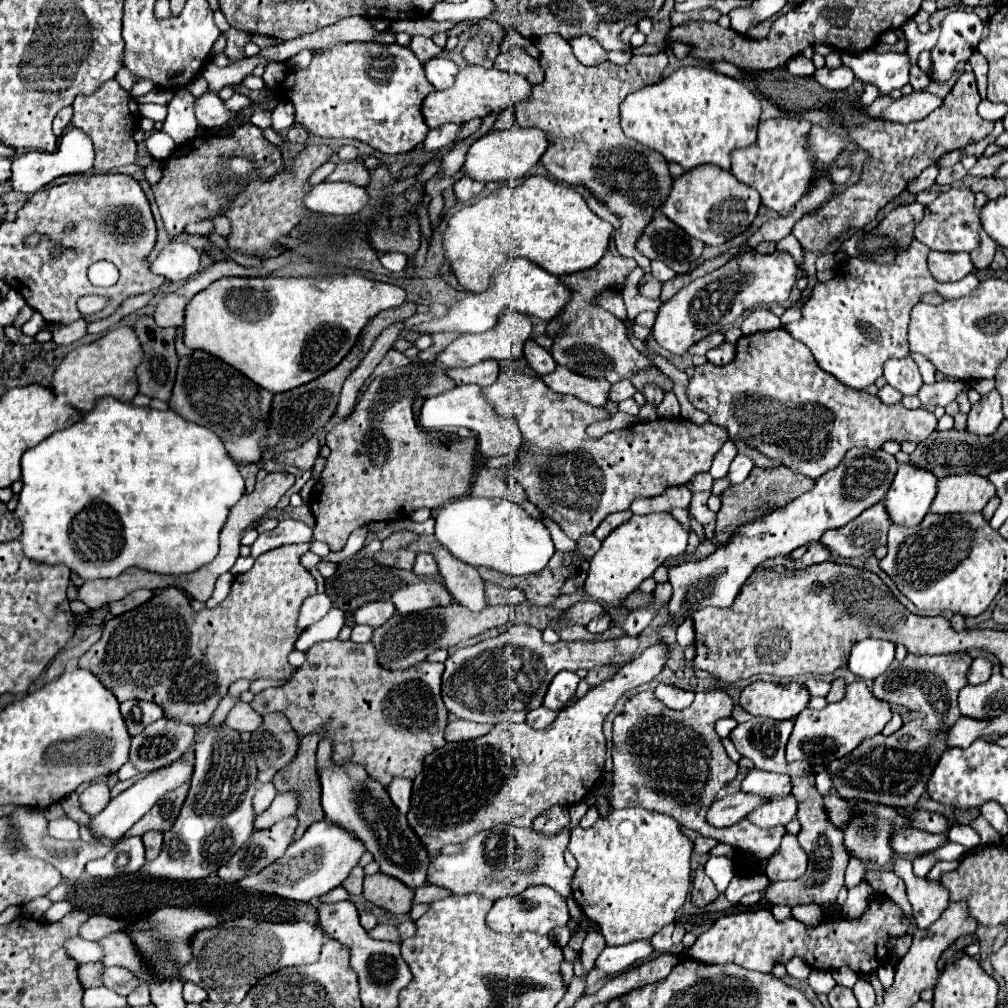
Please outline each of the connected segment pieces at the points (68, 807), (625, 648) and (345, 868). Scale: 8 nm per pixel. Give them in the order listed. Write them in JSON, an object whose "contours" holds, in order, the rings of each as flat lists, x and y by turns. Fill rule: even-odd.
{"contours":[[[72,792,65,797,67,798,61,800,60,805,65,811,66,815,78,824,88,827,90,816,81,810,79,800,77,798,73,798,78,797,78,793]],[[529,624,509,626,509,630,497,638,483,640,475,646,455,650,445,660,441,694,447,710,457,718,471,722,525,722,525,714,539,708,547,686,561,670,593,668,599,664,625,664,635,658,639,640,635,636,621,636,615,640,595,642,557,642,547,644,541,638,541,630]],[[321,820,319,824,311,824,301,840,293,842,285,856,271,866,263,868,257,874,245,876,243,880,231,884,235,888,247,890,247,892,263,892,263,894,279,894,281,898,301,900,309,902,315,900,335,886,339,886,351,872,351,868,357,866,361,854,365,852,363,844,355,840,353,836,347,836,347,832,339,832,339,828,327,824,327,820]]]}

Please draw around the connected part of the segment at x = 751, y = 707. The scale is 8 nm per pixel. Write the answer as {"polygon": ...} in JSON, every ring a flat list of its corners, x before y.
{"polygon":[[755,680,747,688,743,688,739,696,739,704,751,716,767,716,775,720,795,718,801,710,807,708,809,692,803,684,775,684]]}

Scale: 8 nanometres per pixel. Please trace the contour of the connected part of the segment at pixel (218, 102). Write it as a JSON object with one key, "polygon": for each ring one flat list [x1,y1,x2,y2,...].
{"polygon":[[205,92,193,100,193,112,199,126,205,126,205,128,225,126,237,116,233,112,227,112,227,108,223,108,223,100,211,92]]}

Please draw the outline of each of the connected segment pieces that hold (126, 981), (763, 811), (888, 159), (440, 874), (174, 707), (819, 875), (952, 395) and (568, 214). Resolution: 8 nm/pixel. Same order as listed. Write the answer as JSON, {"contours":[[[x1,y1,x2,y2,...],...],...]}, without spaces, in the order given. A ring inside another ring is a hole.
{"contours":[[[121,966,105,968,103,986,121,996,127,996,127,992,131,992,131,988,135,988,135,974,131,974,127,968,121,968]],[[791,794,785,798,773,798,753,810,747,818,759,828,773,828,779,824,785,826,789,820,795,818,795,798]],[[963,72,953,90,943,100,943,106,939,106,927,118,913,124,899,124,867,116,859,98,843,96,837,100,829,100,827,114,831,116,831,128,847,130,851,142,867,152,867,160,863,162,859,182,849,186,845,194,833,196,817,212,805,214,801,220,797,220,791,234,799,240,799,244,805,250,821,252,831,240,835,240,849,226,859,228,871,222,889,200,893,200,905,190,911,178,919,176,923,168,937,166,937,162,951,150,979,142,993,132,995,124,977,114,979,102,981,98,977,94,973,72]],[[577,802,569,806,571,822,559,830,557,834,541,834,533,828,515,828,509,824,499,824,489,830,481,830,469,840,461,844,461,852,457,854,439,854,431,862,429,884,449,888,451,894,481,894,489,900,499,900,505,896,515,896,525,892,529,886,547,884,557,890,561,896,571,894,571,878,573,872,563,860,563,852,567,848,571,828,579,826,581,818,587,812,585,802]],[[295,544,261,554,249,572,235,578,229,596,219,606,201,610,199,618,183,590,165,588,139,608,133,608,105,622,101,640,95,642,79,658,79,668,95,674,101,684,115,694,119,702,131,698,149,700,159,704,169,720,175,720,179,724,191,724,195,728,207,724,213,710,233,682,241,678,289,680,295,674,295,668,289,664,289,654,295,650,295,642,299,638,297,618,303,600,315,594,315,580,299,562,301,554,305,554,307,550,309,544]],[[815,774,807,776,791,776,791,794,797,798,797,820,801,822,801,832,797,834,801,848,809,856,807,872,793,880,793,882,771,882,765,890,767,902,771,906,787,904,787,906,801,906,801,904,817,904,819,908,831,906,837,900,837,894,843,886,845,868,849,862,849,854,843,848,843,834,831,822,827,822,823,810,823,796,815,790]],[[941,380,931,386,923,384,917,396,923,406,947,406,957,398,959,390,963,390,965,384,967,382,957,382,957,380]],[[535,175,531,176,525,184,513,188,501,186,493,194,481,198,477,204,465,206,457,214,453,214,443,234,443,248,445,248,445,260,451,264,457,282,469,292,483,292,485,288,489,288,497,266,517,256,529,258,531,262,539,264,543,270,555,276,587,270,595,266,601,260,601,256,607,252,611,232,613,226,601,220,595,212,591,212,579,192,551,178]]]}

